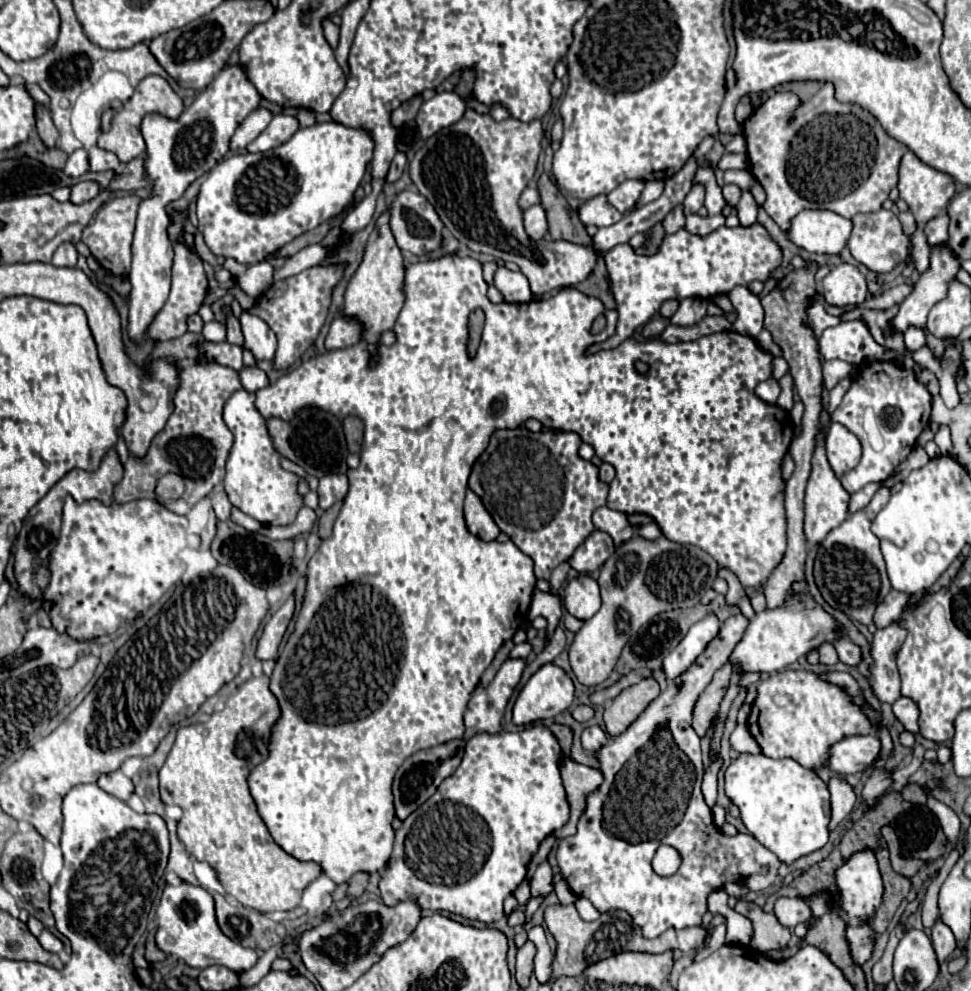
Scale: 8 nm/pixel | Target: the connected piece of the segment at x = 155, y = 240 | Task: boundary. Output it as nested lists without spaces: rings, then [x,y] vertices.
[[[232,64],[222,68],[214,80],[194,98],[194,102],[184,108],[180,118],[172,120],[162,114],[146,114],[142,120],[142,136],[146,142],[146,152],[144,152],[144,174],[146,180],[150,182],[152,194],[140,202],[138,208],[138,218],[136,218],[136,230],[134,230],[134,242],[132,242],[132,270],[128,274],[132,290],[130,290],[130,318],[128,318],[128,334],[136,340],[140,340],[154,314],[164,306],[168,292],[170,292],[170,270],[174,264],[174,242],[170,242],[168,236],[168,226],[170,226],[170,216],[168,216],[168,206],[176,202],[184,190],[202,174],[210,172],[230,150],[230,140],[238,128],[238,124],[260,104],[260,94],[254,90],[254,84],[246,78],[246,70],[242,66]]]

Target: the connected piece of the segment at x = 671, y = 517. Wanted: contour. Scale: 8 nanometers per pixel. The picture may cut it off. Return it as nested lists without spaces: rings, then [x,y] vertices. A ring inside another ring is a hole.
[[[442,256],[442,258],[438,258],[438,260],[426,260],[426,262],[410,264],[410,266],[406,268],[406,278],[404,278],[404,308],[402,308],[402,312],[400,312],[400,316],[398,316],[396,326],[394,326],[396,342],[394,342],[394,346],[380,346],[380,362],[378,362],[378,366],[369,366],[370,354],[367,351],[367,344],[361,340],[351,347],[342,348],[342,350],[332,350],[332,352],[328,352],[328,354],[310,358],[310,360],[302,362],[298,368],[294,368],[292,372],[280,376],[274,386],[266,386],[266,388],[262,388],[262,390],[256,390],[256,408],[258,408],[258,412],[260,412],[264,418],[278,416],[278,418],[282,418],[282,420],[290,420],[292,414],[294,414],[298,408],[318,406],[318,408],[322,408],[322,410],[332,412],[332,414],[338,416],[338,418],[344,418],[344,416],[350,416],[350,414],[352,414],[352,416],[358,416],[358,418],[364,420],[364,426],[366,426],[366,428],[364,428],[362,452],[360,452],[360,466],[358,466],[354,472],[348,472],[350,490],[348,490],[348,494],[346,494],[346,498],[344,498],[344,504],[342,504],[342,510],[340,510],[340,514],[338,514],[338,518],[336,518],[336,522],[334,522],[332,538],[322,540],[322,544],[320,544],[320,548],[318,548],[318,554],[314,554],[314,556],[310,558],[310,562],[308,562],[308,570],[306,570],[306,594],[304,594],[302,610],[300,610],[300,614],[298,614],[298,618],[296,618],[294,634],[290,634],[290,638],[288,638],[288,642],[286,642],[286,646],[284,646],[284,650],[282,650],[282,654],[280,654],[280,658],[278,658],[278,662],[276,662],[276,668],[274,668],[274,672],[272,672],[272,676],[270,676],[270,692],[276,696],[276,700],[278,700],[278,704],[280,704],[280,718],[278,718],[278,722],[272,726],[272,732],[270,732],[268,758],[266,758],[262,764],[258,764],[258,766],[248,774],[250,794],[252,794],[254,802],[256,802],[256,808],[258,808],[260,818],[262,818],[264,824],[268,826],[268,830],[270,830],[272,838],[276,840],[276,844],[278,844],[284,852],[288,852],[290,856],[294,856],[296,860],[312,860],[312,862],[320,864],[322,872],[324,872],[332,882],[336,882],[336,884],[348,882],[356,872],[378,872],[378,870],[384,868],[386,860],[388,860],[390,854],[392,854],[392,842],[394,842],[394,830],[392,830],[394,806],[392,806],[392,790],[390,790],[390,788],[392,788],[392,778],[394,778],[396,770],[400,768],[400,764],[402,764],[410,754],[416,754],[418,750],[426,750],[426,748],[432,748],[432,746],[446,744],[446,742],[450,742],[450,740],[462,738],[462,734],[464,734],[462,716],[464,716],[464,710],[466,710],[466,706],[468,706],[468,702],[470,702],[470,694],[476,690],[482,672],[490,666],[490,662],[492,662],[494,654],[498,652],[498,648],[500,648],[508,638],[514,636],[514,632],[520,628],[520,624],[524,622],[524,618],[526,618],[526,614],[528,614],[528,606],[530,606],[530,600],[532,600],[532,590],[534,590],[534,584],[536,584],[534,570],[532,570],[532,566],[534,566],[532,560],[530,560],[526,554],[522,554],[522,552],[514,546],[514,542],[510,542],[510,540],[504,542],[504,544],[500,544],[500,542],[484,542],[484,540],[472,536],[472,534],[468,532],[466,524],[464,524],[464,514],[462,514],[462,504],[464,504],[464,494],[466,494],[466,490],[468,490],[468,476],[470,476],[472,464],[474,464],[476,458],[482,454],[482,450],[486,450],[486,446],[488,446],[488,442],[490,442],[490,436],[492,436],[496,430],[502,430],[502,428],[518,428],[518,426],[522,426],[526,420],[536,418],[536,420],[542,422],[542,426],[546,426],[546,428],[564,430],[564,432],[576,432],[584,442],[588,442],[588,444],[594,446],[596,456],[598,456],[602,462],[608,462],[608,464],[612,464],[612,466],[616,468],[616,478],[610,482],[610,494],[608,494],[608,502],[606,502],[608,508],[620,510],[620,512],[624,512],[624,514],[648,514],[650,518],[656,520],[656,524],[660,526],[662,534],[664,534],[668,540],[678,542],[678,544],[694,544],[694,546],[700,546],[702,550],[706,550],[706,552],[718,562],[718,566],[730,568],[730,570],[740,578],[740,582],[742,582],[744,588],[762,588],[764,582],[766,582],[766,578],[768,578],[770,572],[778,566],[778,562],[782,560],[784,550],[786,550],[786,516],[784,516],[782,460],[784,460],[784,456],[786,456],[786,452],[788,452],[788,448],[790,448],[790,442],[792,442],[792,438],[794,438],[794,424],[792,424],[792,418],[790,418],[790,414],[788,414],[786,410],[776,408],[776,406],[770,406],[770,404],[766,404],[766,402],[762,402],[760,398],[754,396],[756,384],[762,382],[762,380],[768,380],[768,378],[772,376],[772,356],[766,354],[766,352],[756,344],[754,338],[742,336],[742,334],[732,332],[732,330],[728,330],[728,332],[718,332],[718,334],[710,334],[710,336],[702,336],[702,338],[698,338],[698,340],[694,340],[694,342],[676,342],[676,344],[666,344],[666,342],[660,342],[660,340],[648,340],[648,342],[644,342],[644,344],[638,344],[636,340],[630,338],[630,340],[622,342],[622,344],[620,344],[618,348],[614,348],[614,350],[600,350],[600,352],[588,354],[588,348],[590,348],[592,344],[604,342],[604,340],[610,338],[610,336],[614,334],[614,330],[616,330],[616,318],[618,318],[618,314],[616,314],[616,310],[608,310],[608,318],[606,318],[608,324],[606,324],[606,328],[604,328],[600,334],[596,334],[596,336],[590,334],[590,326],[592,326],[594,318],[600,316],[600,314],[606,314],[606,308],[604,308],[604,304],[602,304],[598,298],[590,298],[590,296],[582,294],[582,292],[576,290],[576,288],[562,288],[556,296],[552,296],[552,298],[548,298],[548,300],[530,300],[530,302],[526,302],[526,304],[508,304],[508,302],[492,304],[492,302],[488,300],[486,292],[488,292],[488,284],[486,284],[484,278],[482,278],[482,264],[480,264],[478,260],[474,260],[474,258],[468,258],[468,256],[466,256],[466,258],[460,258],[460,256]],[[476,308],[482,308],[482,310],[486,312],[486,326],[484,326],[484,330],[482,330],[482,342],[480,342],[480,346],[478,346],[478,352],[476,352],[474,358],[470,358],[468,352],[466,352],[468,316],[470,316],[470,312],[476,310]],[[634,360],[646,362],[646,364],[650,366],[648,372],[646,372],[646,374],[640,374],[640,372],[634,368]]]

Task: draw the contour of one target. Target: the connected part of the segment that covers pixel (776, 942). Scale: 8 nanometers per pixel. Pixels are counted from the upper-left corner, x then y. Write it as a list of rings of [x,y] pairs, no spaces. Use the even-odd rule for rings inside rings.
[[[744,898],[738,900],[734,910],[744,914],[746,918],[750,918],[754,924],[754,938],[750,942],[752,948],[756,948],[760,952],[786,948],[786,942],[790,940],[790,930],[786,926],[782,926],[778,922],[778,918],[774,918],[774,912],[764,912],[758,904],[748,902]]]

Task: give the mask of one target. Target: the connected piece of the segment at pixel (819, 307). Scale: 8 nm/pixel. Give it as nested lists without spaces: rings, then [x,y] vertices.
[[[818,294],[818,298],[814,298],[814,302],[810,302],[810,310],[806,310],[806,314],[808,314],[808,322],[810,322],[810,328],[814,330],[816,338],[820,338],[822,330],[826,330],[828,326],[840,324],[840,318],[826,314],[822,294]]]

